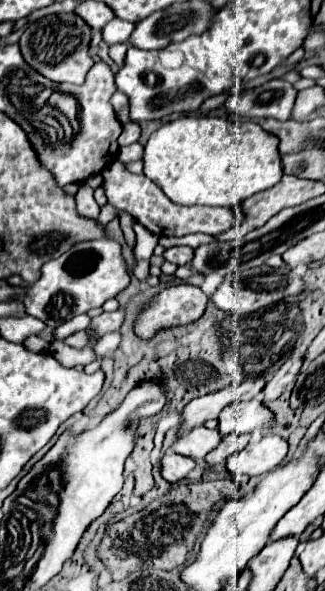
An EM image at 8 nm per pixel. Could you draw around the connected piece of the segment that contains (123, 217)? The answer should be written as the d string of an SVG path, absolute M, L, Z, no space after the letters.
M121 211L119 213L119 218L121 229L124 233L126 243L134 247L136 244L136 238L135 233L133 231L133 225L135 224L136 220L133 218L132 215L128 214L125 211Z

